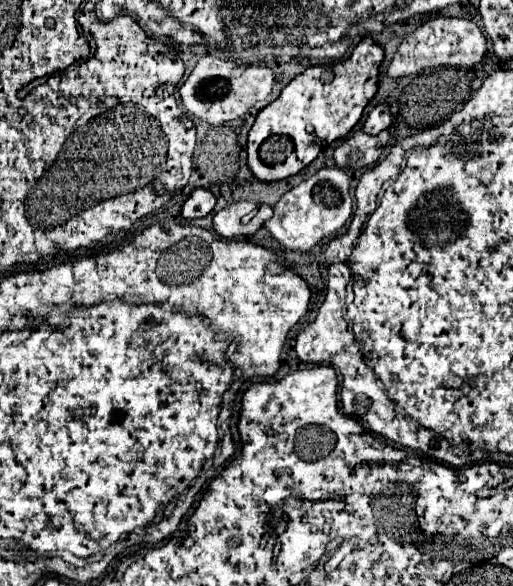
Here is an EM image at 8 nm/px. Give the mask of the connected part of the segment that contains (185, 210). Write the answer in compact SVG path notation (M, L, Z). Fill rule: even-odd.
M197 188L185 200L185 204L181 208L181 218L185 222L195 220L195 218L203 218L203 216L207 216L213 210L213 206L215 206L215 196L209 190Z

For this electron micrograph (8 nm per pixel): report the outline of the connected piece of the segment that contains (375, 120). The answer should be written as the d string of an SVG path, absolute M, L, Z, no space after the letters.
M377 104L377 106L369 112L369 116L367 116L365 126L363 126L363 132L377 136L377 134L379 134L381 130L385 130L389 124L391 124L389 106L387 106L387 104Z

